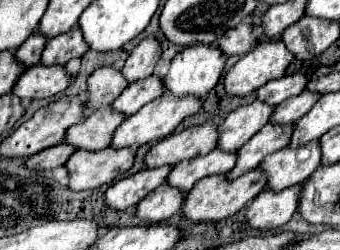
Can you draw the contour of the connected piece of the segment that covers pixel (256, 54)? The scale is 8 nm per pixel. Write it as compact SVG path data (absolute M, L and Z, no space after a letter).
M282 40L262 42L230 68L224 88L228 94L246 96L266 82L284 76L292 60L294 58Z

